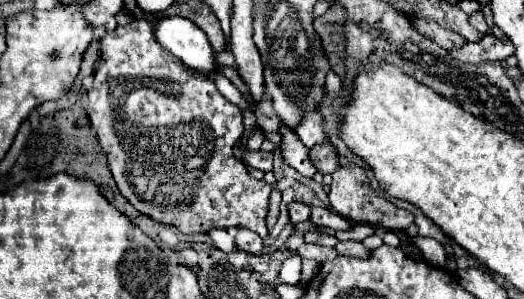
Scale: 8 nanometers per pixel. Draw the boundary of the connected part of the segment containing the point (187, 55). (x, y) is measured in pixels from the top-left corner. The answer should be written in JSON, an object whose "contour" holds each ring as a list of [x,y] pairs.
{"contour":[[[185,17],[157,19],[153,23],[153,35],[163,49],[179,57],[185,65],[203,73],[217,69],[213,49],[205,33],[197,25],[193,25],[193,21],[185,21]]]}

